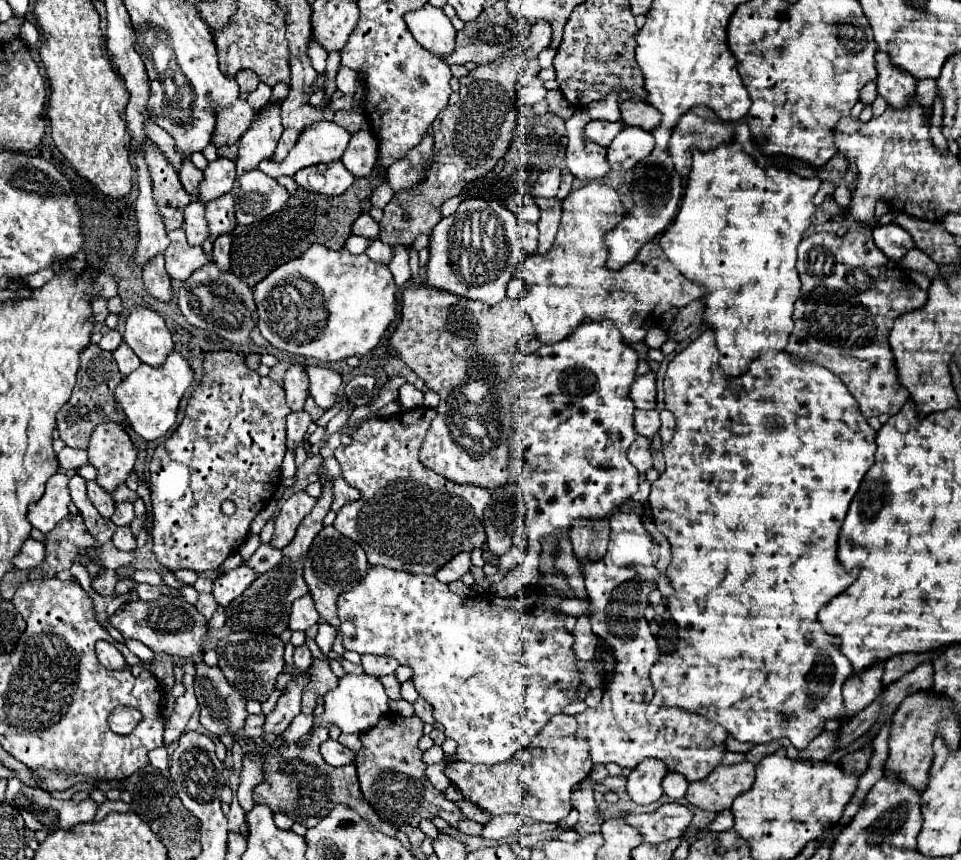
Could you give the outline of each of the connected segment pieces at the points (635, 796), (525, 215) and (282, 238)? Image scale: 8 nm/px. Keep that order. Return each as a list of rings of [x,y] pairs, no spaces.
[[[646,760],[638,770],[632,770],[628,776],[626,790],[636,804],[652,804],[662,792],[662,778],[666,776],[666,766],[658,760]]]
[[[514,194],[504,202],[504,206],[508,210],[512,210],[520,222],[538,222],[538,218],[540,218],[538,206],[530,194],[526,194],[526,196]]]
[[[374,168],[366,178],[356,178],[354,184],[340,196],[320,196],[298,188],[296,194],[276,214],[250,226],[236,226],[232,230],[230,272],[254,288],[254,284],[270,270],[280,266],[280,262],[298,258],[298,254],[302,254],[312,244],[324,244],[332,250],[342,250],[346,238],[352,234],[354,220],[362,214],[360,202],[372,196],[372,180],[376,178],[386,180],[386,170]]]

